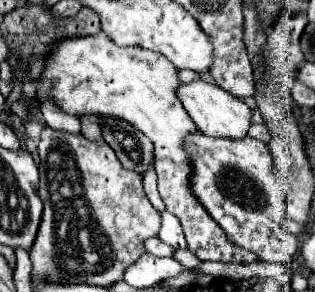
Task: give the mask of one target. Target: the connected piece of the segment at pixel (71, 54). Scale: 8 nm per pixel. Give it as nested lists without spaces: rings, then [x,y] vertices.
[[[102,31],[88,37],[76,37],[60,41],[48,59],[48,65],[40,77],[40,89],[38,97],[44,93],[50,93],[58,105],[70,113],[70,115],[110,115],[114,119],[124,119],[128,125],[136,127],[140,133],[144,133],[152,145],[154,145],[154,169],[158,175],[158,191],[162,201],[166,203],[166,211],[174,213],[178,221],[182,223],[188,249],[200,259],[200,261],[222,261],[222,263],[256,263],[260,261],[256,253],[250,253],[236,243],[232,243],[220,225],[204,211],[204,205],[198,203],[196,195],[192,195],[190,175],[192,175],[192,163],[190,155],[184,151],[186,137],[192,135],[192,131],[198,131],[198,127],[192,123],[190,115],[184,111],[184,105],[180,103],[176,95],[176,87],[180,87],[178,71],[176,67],[164,59],[160,53],[152,53],[142,47],[118,47],[104,35]]]

